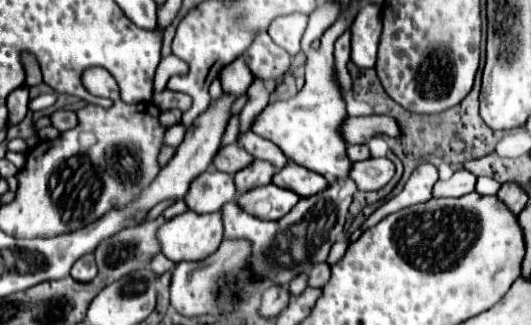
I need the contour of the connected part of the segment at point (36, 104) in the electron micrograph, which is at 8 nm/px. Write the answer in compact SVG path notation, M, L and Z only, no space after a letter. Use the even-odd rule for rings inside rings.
M56 93L42 94L29 101L29 109L33 112L43 110L52 106L52 103L57 100Z

